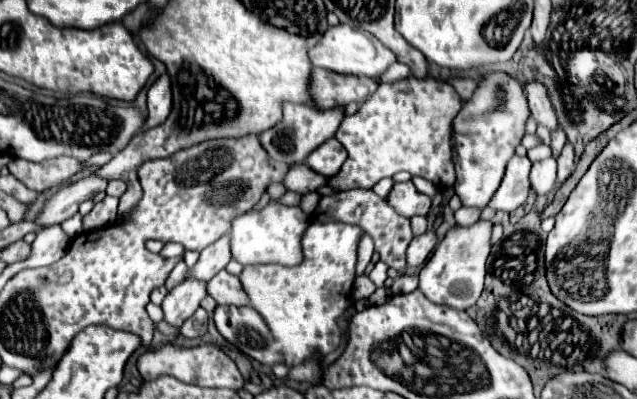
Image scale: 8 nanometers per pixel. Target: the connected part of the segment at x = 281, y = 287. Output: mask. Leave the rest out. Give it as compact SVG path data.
M311 222L309 228L301 236L303 246L303 262L297 266L281 266L281 264L253 264L243 266L243 272L239 274L241 286L249 298L249 304L253 310L261 314L267 328L273 334L273 340L277 342L283 362L291 368L297 364L303 364L313 358L325 358L327 354L335 352L341 346L341 340L349 338L349 330L343 330L339 326L339 318L347 314L349 308L353 308L353 282L355 282L355 264L357 264L357 250L359 242L363 238L363 228L355 224L345 222Z

